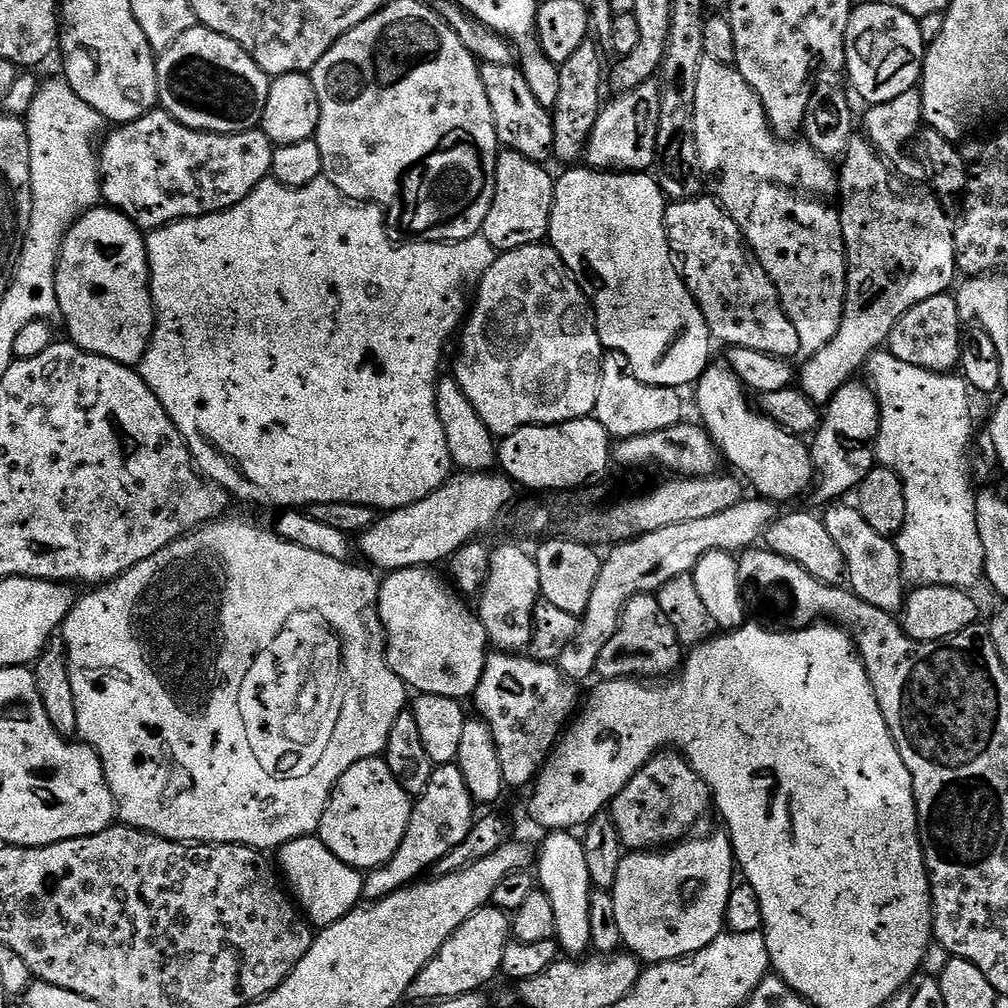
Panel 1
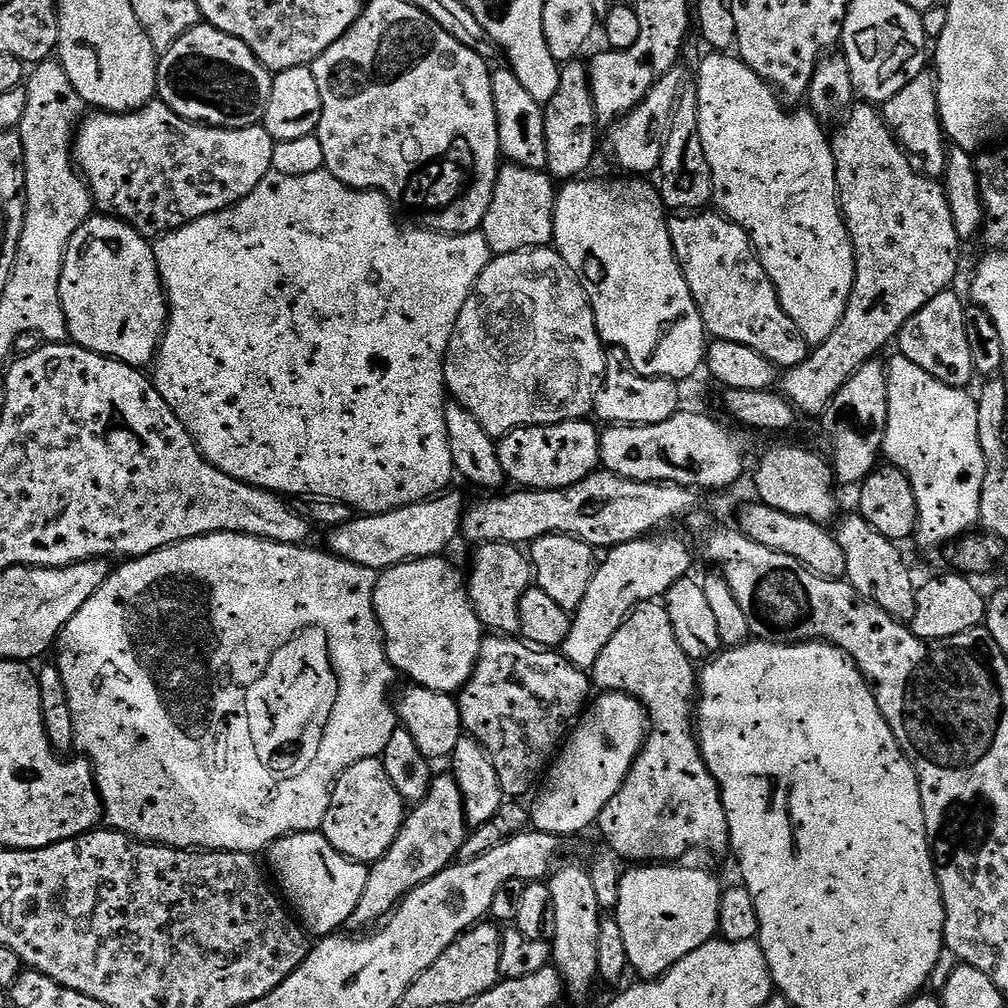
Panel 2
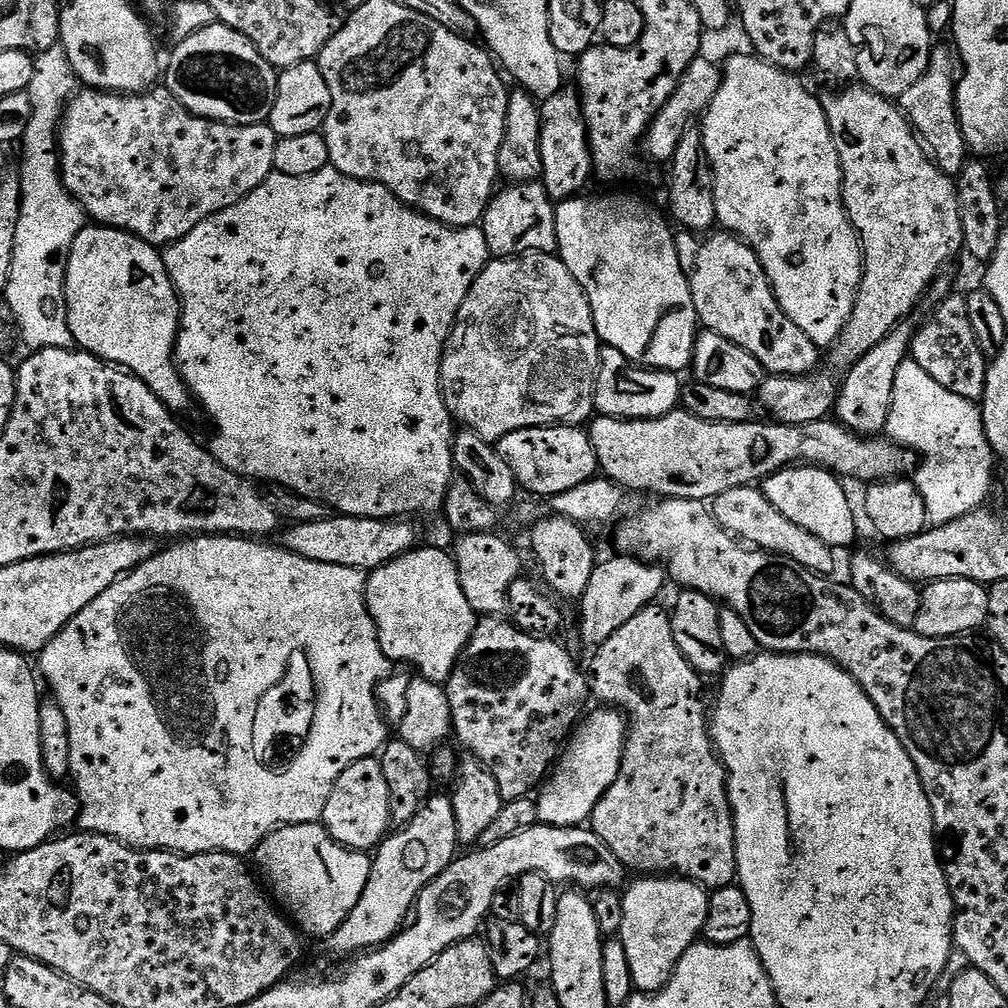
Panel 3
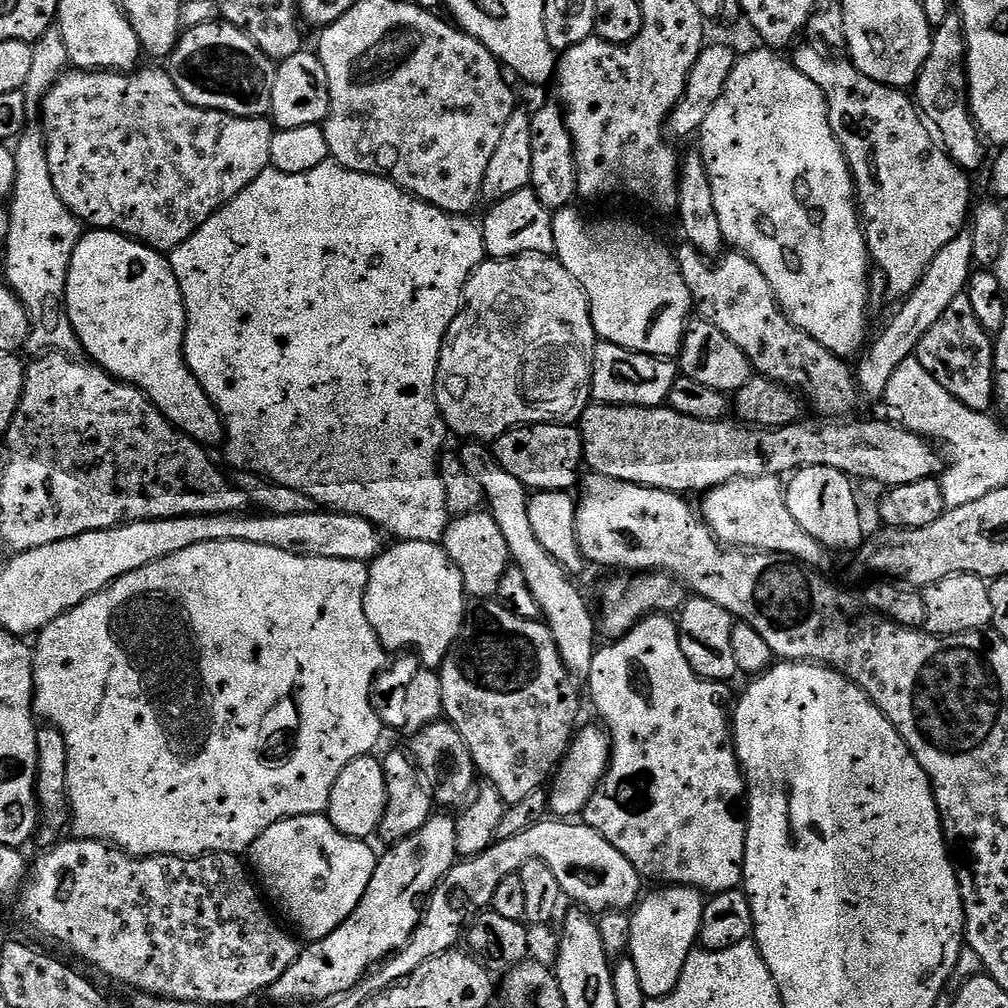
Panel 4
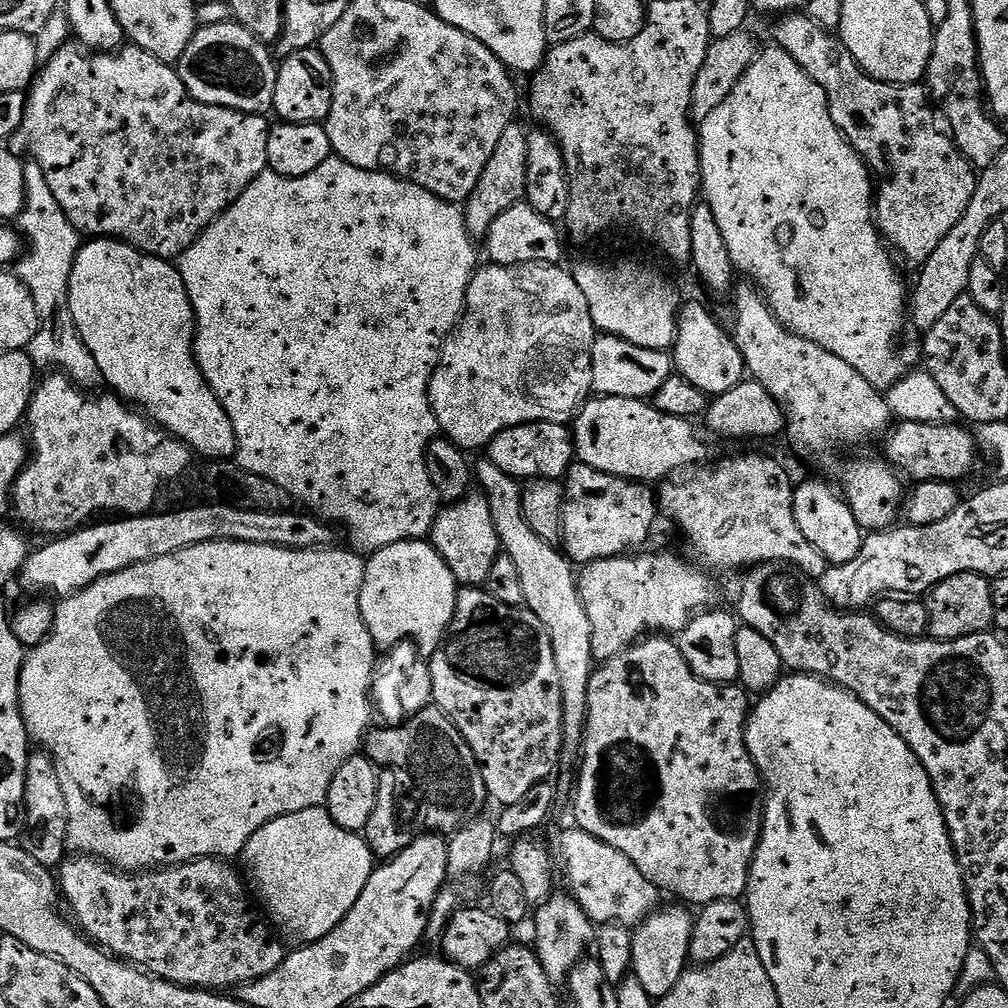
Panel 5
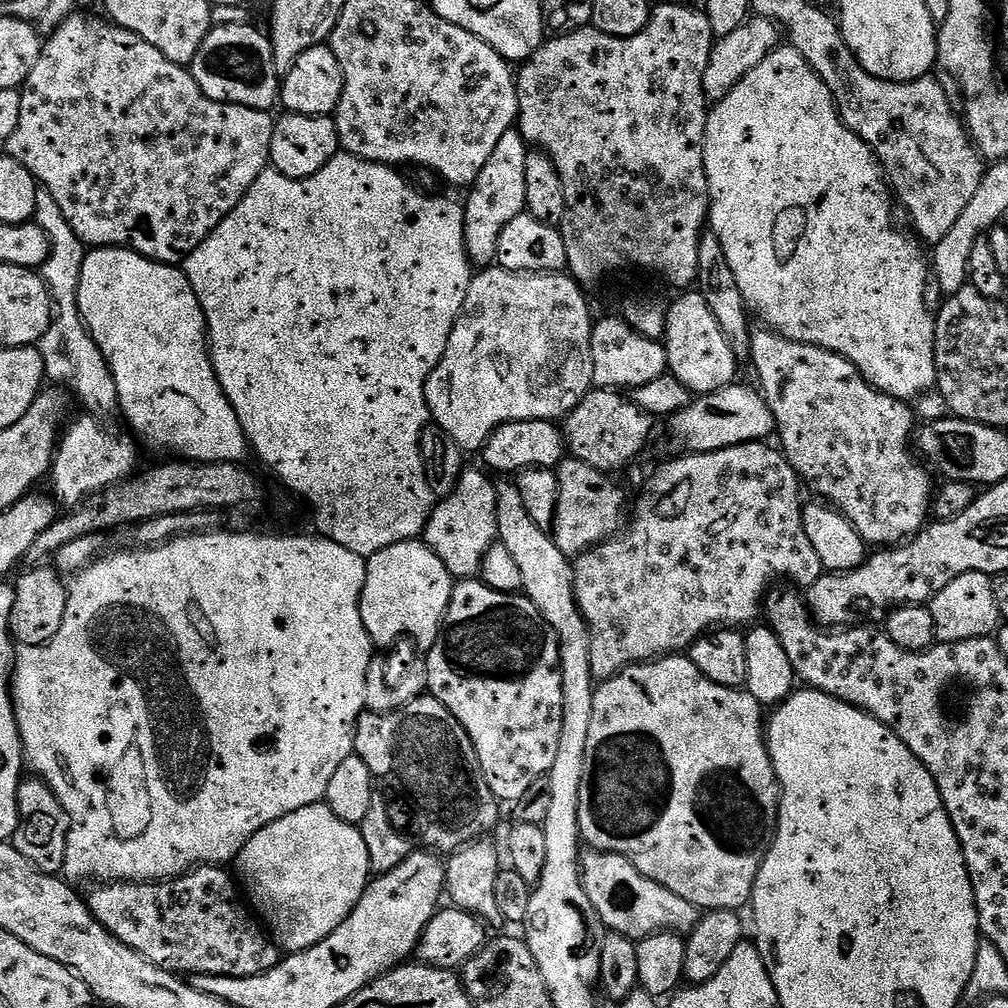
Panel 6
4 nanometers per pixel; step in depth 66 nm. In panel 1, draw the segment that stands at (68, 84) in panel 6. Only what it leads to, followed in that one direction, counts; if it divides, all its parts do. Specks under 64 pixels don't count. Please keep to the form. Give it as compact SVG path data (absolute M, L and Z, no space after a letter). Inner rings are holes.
M163 110L147 112L142 118L138 118L129 124L113 127L111 130L113 132L110 133L111 131L109 131L107 135L103 137L102 143L98 148L100 158L100 194L103 203L107 205L107 207L115 208L116 211L123 214L123 216L131 218L137 228L141 230L161 228L167 224L173 224L175 220L193 220L195 216L209 216L215 212L226 210L230 206L242 202L242 198L246 198L261 182L269 179L272 171L272 150L274 145L272 139L270 139L263 130L239 132L233 136L223 136L217 132L199 132L193 128L187 128L186 125L182 122L178 122L170 113Z

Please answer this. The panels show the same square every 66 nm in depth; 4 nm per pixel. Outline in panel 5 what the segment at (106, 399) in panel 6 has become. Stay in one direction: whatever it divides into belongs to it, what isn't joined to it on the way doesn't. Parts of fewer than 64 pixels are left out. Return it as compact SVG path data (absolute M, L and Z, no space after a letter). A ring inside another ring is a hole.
M34 162L25 163L24 173L26 174L26 202L24 209L18 217L18 228L26 241L26 251L21 255L14 271L24 285L32 291L34 304L38 306L40 315L40 328L34 334L34 338L28 343L26 349L28 357L36 365L37 369L48 370L53 364L53 369L62 370L63 375L75 381L75 383L85 390L96 390L101 387L100 371L98 362L94 362L94 354L82 342L78 330L74 326L74 318L70 314L70 302L68 301L68 287L70 286L70 270L74 270L74 262L82 247L81 233L76 231L76 227L66 218L62 206L58 206L58 198L54 198L54 193L50 191L50 186L46 183L46 174L42 174L42 166Z

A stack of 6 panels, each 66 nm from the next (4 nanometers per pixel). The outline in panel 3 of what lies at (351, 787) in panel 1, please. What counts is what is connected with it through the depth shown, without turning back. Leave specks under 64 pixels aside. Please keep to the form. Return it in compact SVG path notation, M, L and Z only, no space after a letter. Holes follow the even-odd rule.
M367 756L342 770L338 782L334 782L334 790L330 790L330 798L326 798L322 823L343 848L358 852L379 848L392 824L390 786L386 786L386 774L382 774L379 759Z

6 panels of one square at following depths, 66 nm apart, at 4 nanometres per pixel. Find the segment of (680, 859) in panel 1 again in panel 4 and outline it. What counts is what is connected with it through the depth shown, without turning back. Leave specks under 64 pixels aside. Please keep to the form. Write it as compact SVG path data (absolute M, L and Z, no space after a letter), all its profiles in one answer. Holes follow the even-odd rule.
M660 886L657 892L652 892L643 897L635 905L631 913L630 936L627 955L634 962L634 970L638 970L638 979L642 981L642 990L645 997L657 1000L668 996L678 986L678 978L682 978L682 970L688 961L688 955L697 947L702 926L705 897L695 888L683 886Z

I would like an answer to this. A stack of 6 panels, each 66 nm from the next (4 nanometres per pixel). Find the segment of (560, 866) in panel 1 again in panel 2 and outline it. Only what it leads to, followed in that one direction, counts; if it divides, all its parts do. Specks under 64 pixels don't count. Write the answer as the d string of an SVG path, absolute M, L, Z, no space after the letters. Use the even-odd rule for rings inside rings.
M564 864L551 873L547 881L550 898L554 898L554 930L550 937L552 945L552 960L560 971L567 991L576 996L584 996L592 988L592 983L598 980L598 930L602 919L602 911L598 906L597 895L594 894L593 883L589 869L583 864Z

